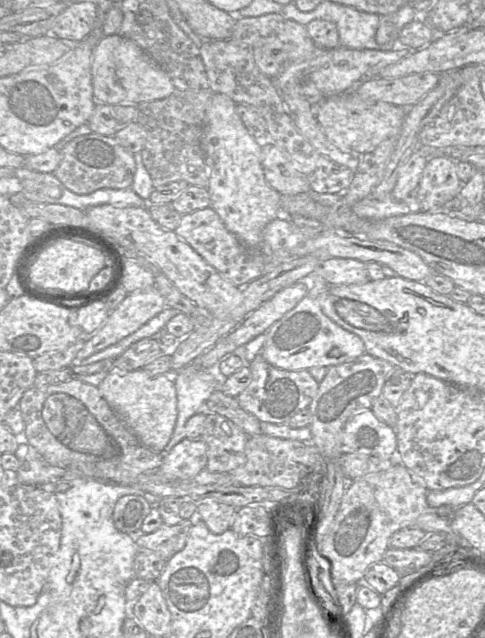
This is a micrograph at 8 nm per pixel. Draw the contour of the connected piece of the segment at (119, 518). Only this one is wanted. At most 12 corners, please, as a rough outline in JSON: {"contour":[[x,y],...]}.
{"contour":[[142,495],[117,500],[112,520],[138,535],[152,505]]}

